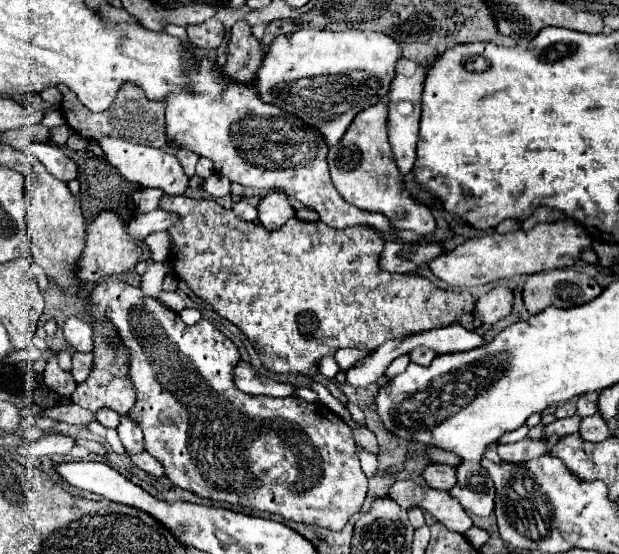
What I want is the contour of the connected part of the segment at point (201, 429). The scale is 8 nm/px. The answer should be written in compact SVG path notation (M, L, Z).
M115 281L115 284L98 283L93 292L91 292L91 314L95 318L103 318L107 316L115 328L121 334L123 344L129 348L131 352L131 362L129 362L129 378L137 388L137 402L135 406L129 410L129 416L141 426L143 430L143 444L145 450L157 458L163 468L165 468L165 476L171 480L171 484L189 490L201 498L213 500L213 502L221 502L221 504L231 504L231 506L241 506L247 510L263 510L263 512L271 512L271 514L279 514L287 520L295 520L295 522L305 522L305 524L315 524L327 530L341 530L347 520L357 514L363 506L365 494L367 494L367 476L363 474L361 466L359 466L359 458L355 452L355 440L353 440L353 430L339 418L335 416L327 406L323 406L321 402L305 402L303 398L297 396L289 396L289 398L269 398L269 396L245 396L245 392L241 392L239 388L235 388L233 384L233 368L237 366L237 360L241 360L241 354L237 350L237 346L223 336L211 322L207 320L199 320L193 326L187 326L181 316L169 308L165 308L159 300L155 298L145 298L145 294L141 292L141 288L135 288L131 284Z

